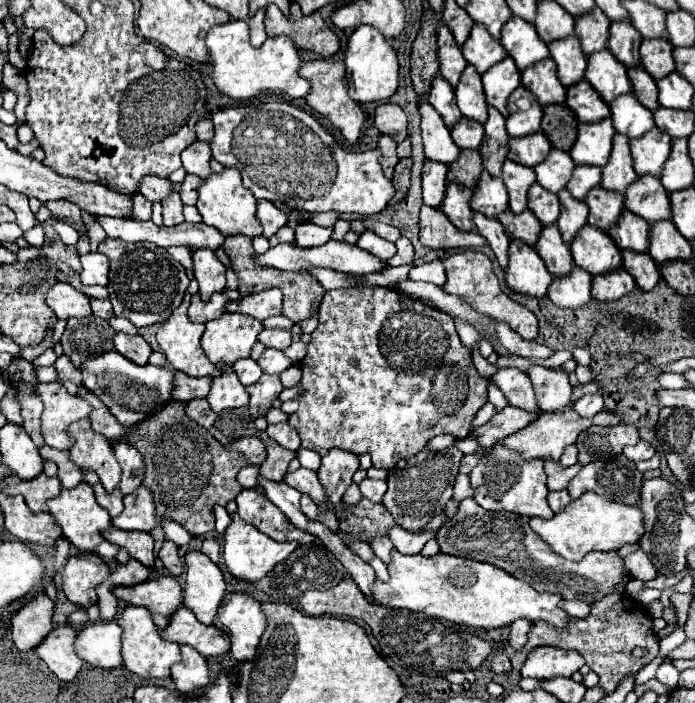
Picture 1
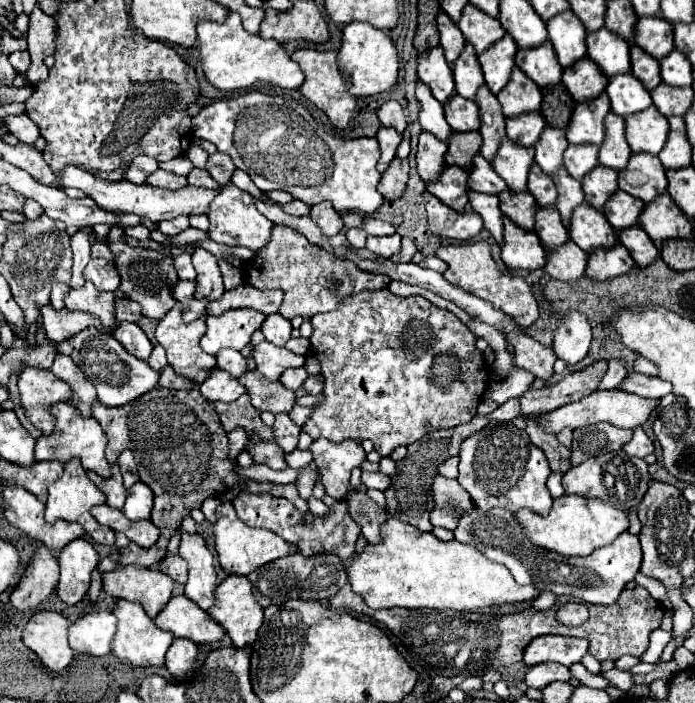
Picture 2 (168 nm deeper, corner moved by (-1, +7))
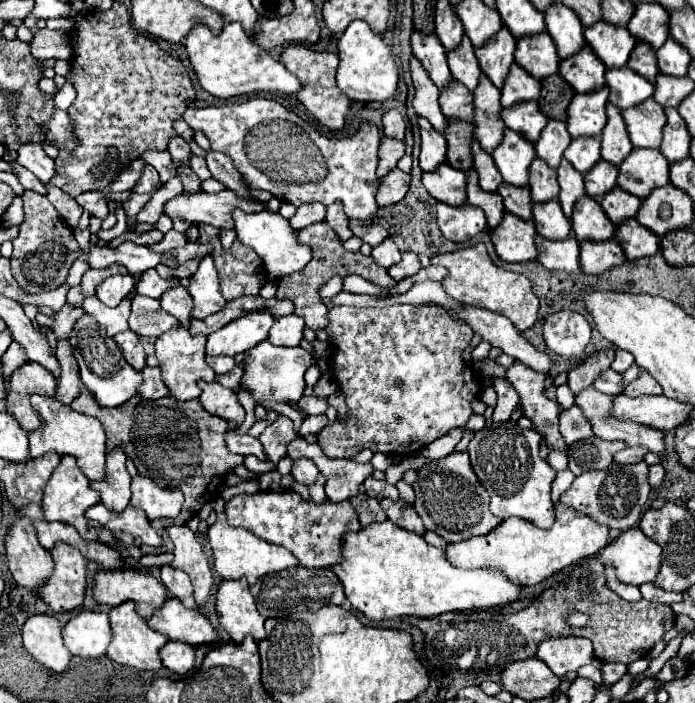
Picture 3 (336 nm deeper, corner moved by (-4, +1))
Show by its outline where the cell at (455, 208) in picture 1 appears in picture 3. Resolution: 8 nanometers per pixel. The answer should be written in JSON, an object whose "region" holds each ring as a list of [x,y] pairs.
{"region":[[[448,163],[438,165],[430,173],[424,173],[422,183],[428,189],[428,193],[442,203],[454,207],[466,203],[466,173],[450,167]]]}

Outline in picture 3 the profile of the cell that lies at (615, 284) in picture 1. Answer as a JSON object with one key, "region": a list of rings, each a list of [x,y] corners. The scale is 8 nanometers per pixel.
{"region":[[[610,239],[606,243],[580,243],[580,267],[588,275],[598,275],[626,261],[620,245]]]}

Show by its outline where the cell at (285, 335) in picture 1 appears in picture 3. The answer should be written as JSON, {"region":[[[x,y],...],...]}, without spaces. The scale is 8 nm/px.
{"region":[[[286,315],[286,317],[276,317],[268,341],[274,345],[286,345],[286,347],[294,347],[300,345],[302,341],[302,331],[304,331],[304,323],[298,315]]]}

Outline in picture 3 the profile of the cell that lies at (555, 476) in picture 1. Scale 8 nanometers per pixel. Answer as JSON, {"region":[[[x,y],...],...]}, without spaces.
{"region":[[[514,361],[506,371],[506,379],[514,385],[520,395],[520,403],[524,415],[534,421],[534,427],[540,435],[546,437],[550,449],[566,449],[564,437],[558,431],[558,413],[560,407],[556,401],[544,395],[544,379],[546,375],[530,369],[522,361]]]}

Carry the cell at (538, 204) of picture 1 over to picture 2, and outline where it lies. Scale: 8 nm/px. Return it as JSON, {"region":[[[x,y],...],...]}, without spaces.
{"region":[[[533,165],[529,171],[529,193],[535,197],[539,207],[551,207],[557,199],[555,183],[549,175],[545,175],[539,165]]]}

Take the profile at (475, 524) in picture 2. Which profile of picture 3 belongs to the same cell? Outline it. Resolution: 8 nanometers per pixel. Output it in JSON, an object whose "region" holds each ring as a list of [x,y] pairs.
{"region":[[[638,527],[624,531],[618,541],[602,551],[598,559],[616,567],[616,575],[622,583],[642,585],[654,581],[662,561],[662,549],[658,543],[648,539]]]}

